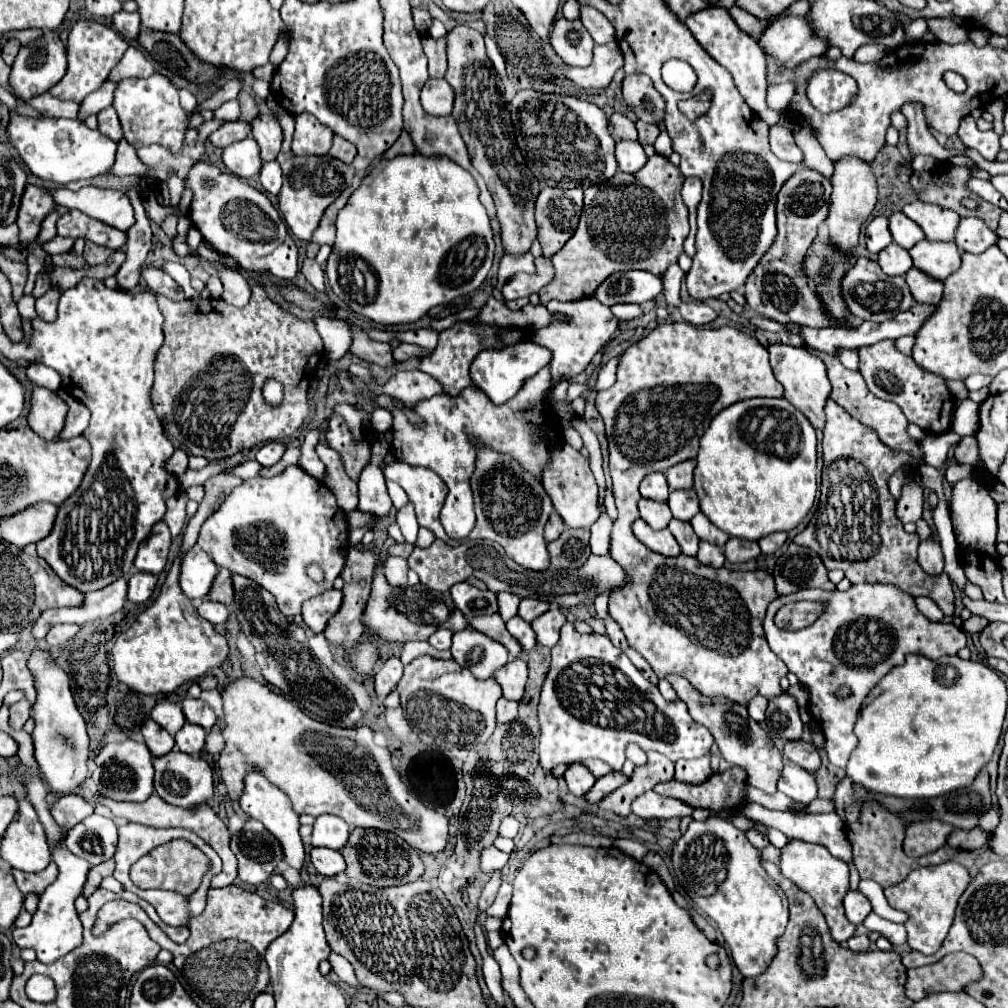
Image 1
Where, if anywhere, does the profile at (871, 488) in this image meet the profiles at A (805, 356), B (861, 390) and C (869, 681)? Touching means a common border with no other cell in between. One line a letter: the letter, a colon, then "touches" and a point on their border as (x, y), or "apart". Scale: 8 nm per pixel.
A: touches (824, 412)
B: touches (873, 428)
C: touches (886, 583)

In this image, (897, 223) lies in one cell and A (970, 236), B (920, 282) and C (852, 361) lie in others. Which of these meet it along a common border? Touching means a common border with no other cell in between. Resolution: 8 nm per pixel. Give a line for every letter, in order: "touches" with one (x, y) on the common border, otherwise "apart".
A: apart
B: apart
C: apart

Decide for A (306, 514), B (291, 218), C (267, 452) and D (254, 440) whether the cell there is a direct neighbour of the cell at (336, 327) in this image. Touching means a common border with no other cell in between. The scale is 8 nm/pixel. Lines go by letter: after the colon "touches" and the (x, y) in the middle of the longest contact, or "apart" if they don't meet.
A: apart
B: apart
C: apart
D: touches (320, 337)

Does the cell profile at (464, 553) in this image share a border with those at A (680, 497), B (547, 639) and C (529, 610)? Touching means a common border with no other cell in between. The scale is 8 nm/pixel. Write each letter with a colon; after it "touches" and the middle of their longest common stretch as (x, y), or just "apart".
A: apart
B: touches (558, 607)
C: touches (536, 600)

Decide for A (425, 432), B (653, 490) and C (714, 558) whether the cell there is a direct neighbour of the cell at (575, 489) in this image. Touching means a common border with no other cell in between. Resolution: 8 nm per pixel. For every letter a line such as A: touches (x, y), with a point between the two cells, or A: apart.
A: touches (550, 459)
B: apart
C: apart

